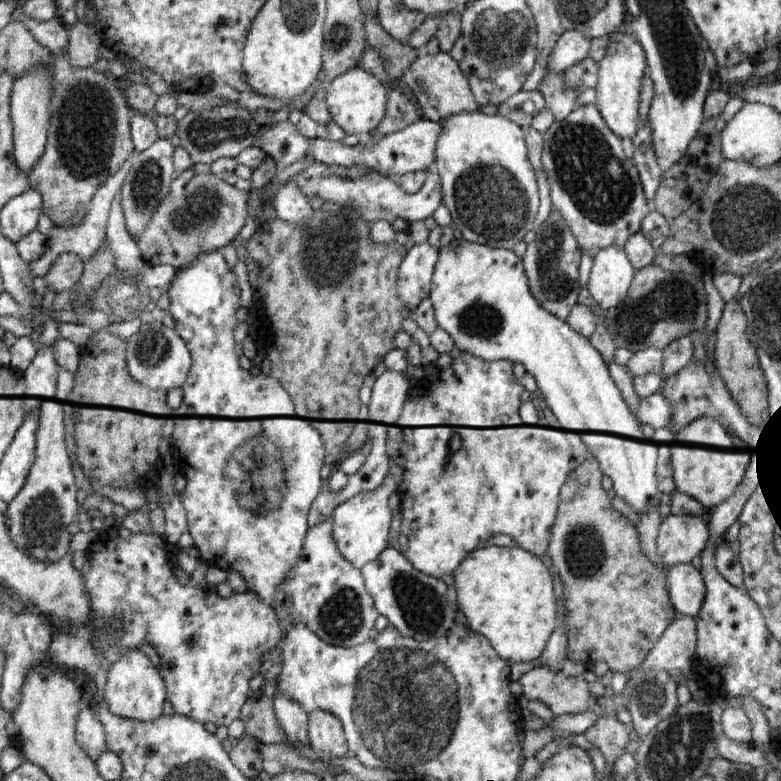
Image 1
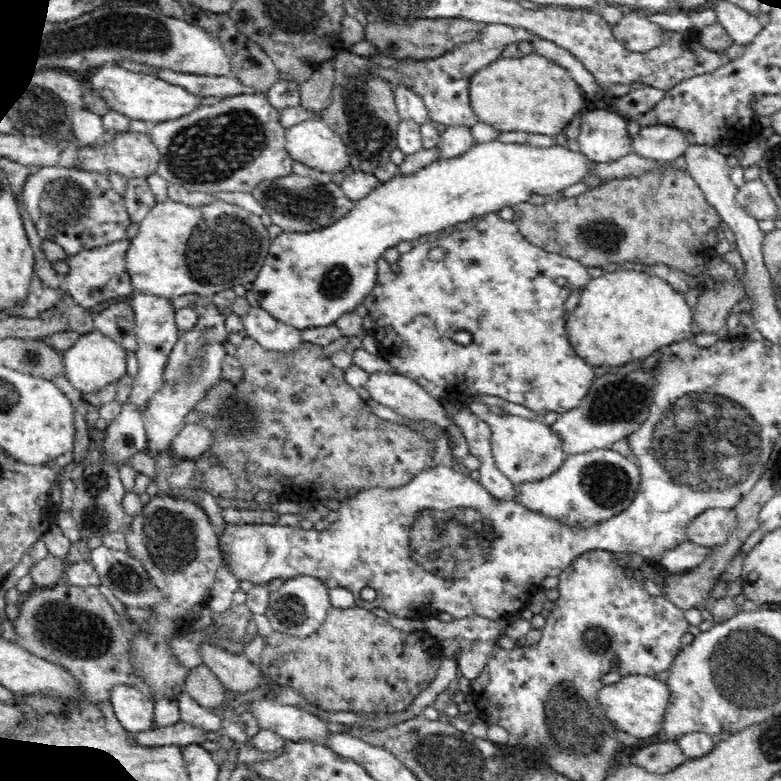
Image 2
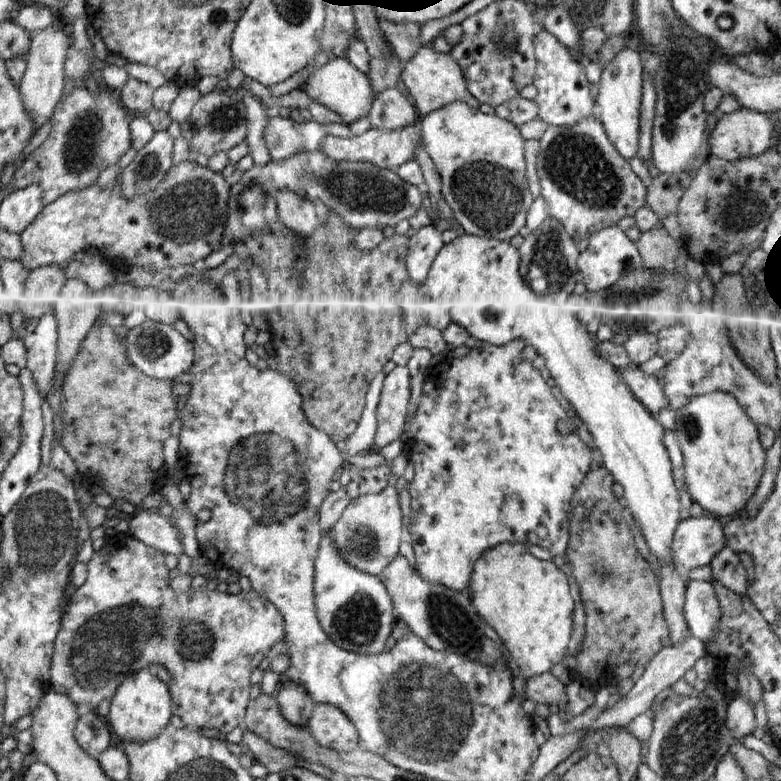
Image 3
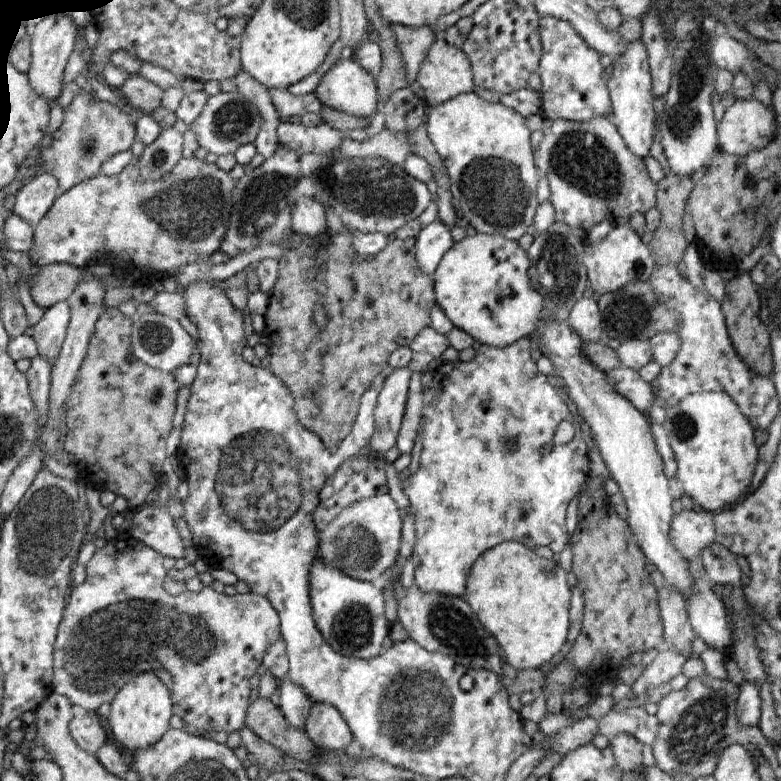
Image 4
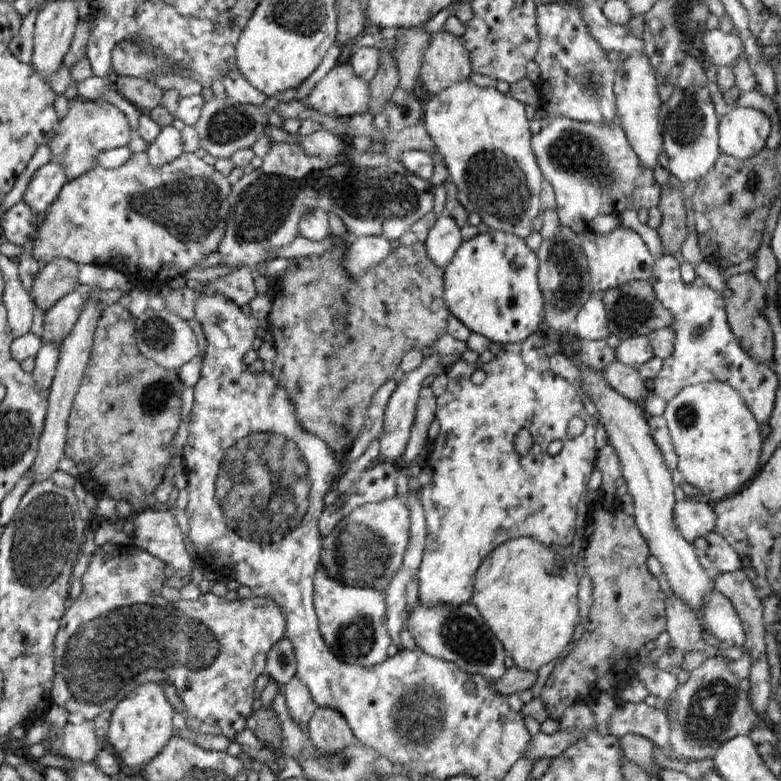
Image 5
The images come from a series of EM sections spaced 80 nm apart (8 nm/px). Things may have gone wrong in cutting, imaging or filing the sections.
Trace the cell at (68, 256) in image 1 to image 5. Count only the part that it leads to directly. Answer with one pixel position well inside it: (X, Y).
(56, 280)

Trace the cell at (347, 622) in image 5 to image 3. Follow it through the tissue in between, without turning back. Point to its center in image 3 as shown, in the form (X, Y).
(355, 610)

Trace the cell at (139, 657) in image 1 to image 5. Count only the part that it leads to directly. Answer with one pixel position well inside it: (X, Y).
(140, 726)

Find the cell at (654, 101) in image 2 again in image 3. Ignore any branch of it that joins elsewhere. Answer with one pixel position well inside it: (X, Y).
(727, 568)

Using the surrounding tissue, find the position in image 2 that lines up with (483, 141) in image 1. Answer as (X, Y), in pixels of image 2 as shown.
(163, 245)

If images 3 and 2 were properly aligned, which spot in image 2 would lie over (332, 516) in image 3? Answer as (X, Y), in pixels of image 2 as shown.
(504, 484)

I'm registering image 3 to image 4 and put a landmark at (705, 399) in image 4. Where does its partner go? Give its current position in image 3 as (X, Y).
(712, 395)

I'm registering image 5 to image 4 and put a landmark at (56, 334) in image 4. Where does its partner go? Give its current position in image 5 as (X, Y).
(59, 331)

